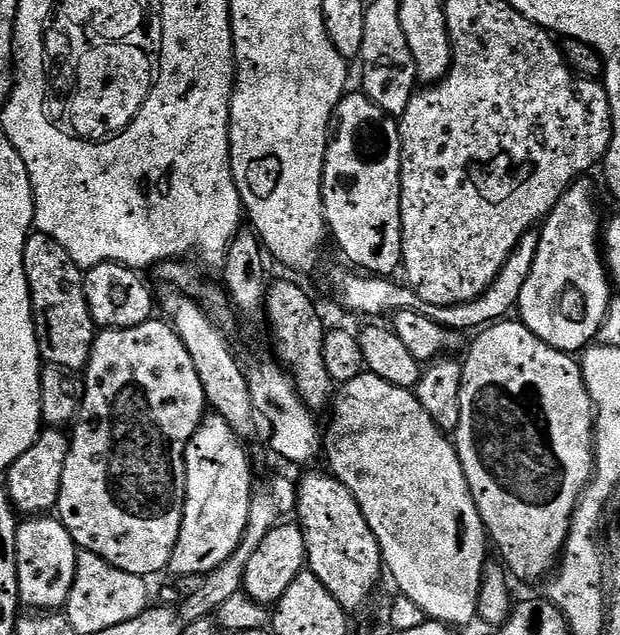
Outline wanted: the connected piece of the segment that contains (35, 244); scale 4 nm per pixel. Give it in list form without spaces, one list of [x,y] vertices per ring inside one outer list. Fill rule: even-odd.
[[[34,231],[25,243],[25,273],[29,279],[29,293],[33,296],[33,311],[39,314],[42,357],[50,365],[80,373],[89,366],[99,331],[87,306],[85,272],[55,238]]]

